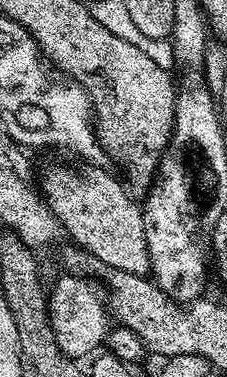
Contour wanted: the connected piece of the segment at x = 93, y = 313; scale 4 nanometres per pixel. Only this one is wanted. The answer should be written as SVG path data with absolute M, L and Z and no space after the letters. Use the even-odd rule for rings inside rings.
M64 274L64 275L65 276L59 277L58 280L54 282L53 292L51 288L51 291L48 293L48 313L50 325L53 327L54 334L57 336L57 342L59 347L61 347L63 355L70 358L80 358L79 356L86 356L86 358L89 358L92 357L94 353L96 353L98 349L100 349L102 345L106 343L107 337L109 335L109 329L111 327L111 313L107 307L107 300L106 297L103 295L103 292L100 292L100 290L97 289L96 286L93 285L91 281L89 281L92 279L82 278L80 275L77 274Z

